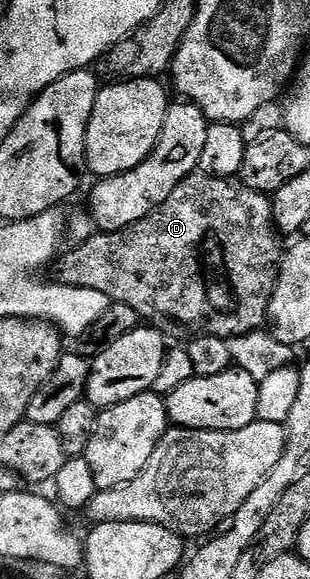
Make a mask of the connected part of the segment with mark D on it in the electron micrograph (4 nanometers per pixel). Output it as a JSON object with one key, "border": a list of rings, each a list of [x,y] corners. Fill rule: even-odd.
{"border":[[[197,171],[178,183],[170,199],[146,219],[118,231],[93,234],[69,253],[59,254],[54,265],[59,284],[102,291],[109,302],[134,307],[141,319],[161,331],[181,329],[187,335],[205,333],[231,339],[265,328],[282,260],[269,194],[254,191],[238,179],[208,177]]]}

